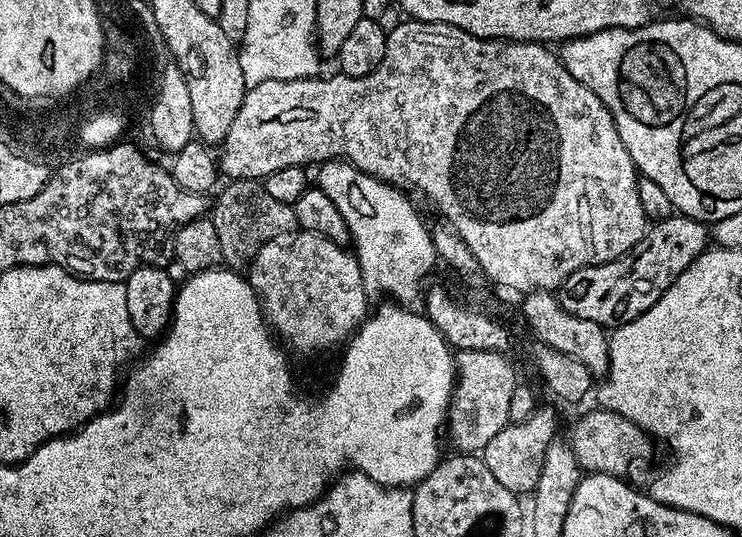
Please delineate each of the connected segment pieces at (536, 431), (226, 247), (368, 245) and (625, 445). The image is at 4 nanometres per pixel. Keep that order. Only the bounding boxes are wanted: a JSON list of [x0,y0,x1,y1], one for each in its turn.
[[482,406,557,494],[210,180,297,270],[318,160,438,306],[570,410,652,477]]

